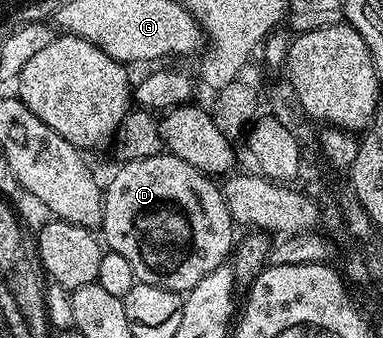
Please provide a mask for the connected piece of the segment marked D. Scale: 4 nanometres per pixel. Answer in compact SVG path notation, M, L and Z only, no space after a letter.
M158 154L147 158L139 158L138 160L122 163L120 167L121 169L110 178L109 185L106 183L103 188L99 232L107 245L108 251L118 252L123 254L123 258L127 258L131 270L135 270L135 278L138 282L184 294L191 291L203 278L207 278L207 274L211 274L211 270L215 270L215 266L224 264L230 259L235 248L235 236L233 240L235 221L232 214L227 210L227 202L223 198L220 187L206 173L201 172L195 166L191 166L191 162L183 162L183 158L172 154Z

